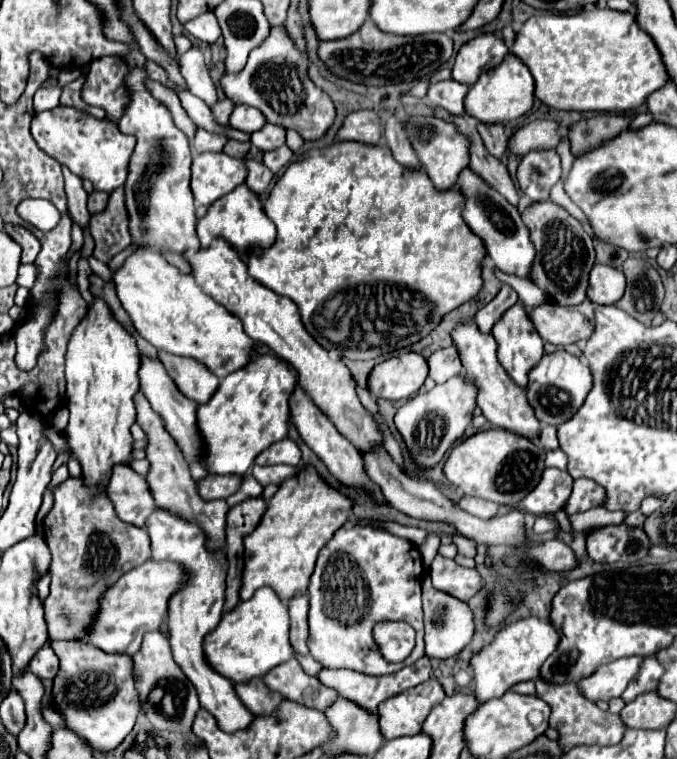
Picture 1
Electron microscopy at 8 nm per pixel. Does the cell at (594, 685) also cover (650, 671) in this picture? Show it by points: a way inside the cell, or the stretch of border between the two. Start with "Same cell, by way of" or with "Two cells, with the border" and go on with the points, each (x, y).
Two cells, with the border (621, 697), (627, 686), (631, 683), (631, 680), (639, 673), (644, 657)

